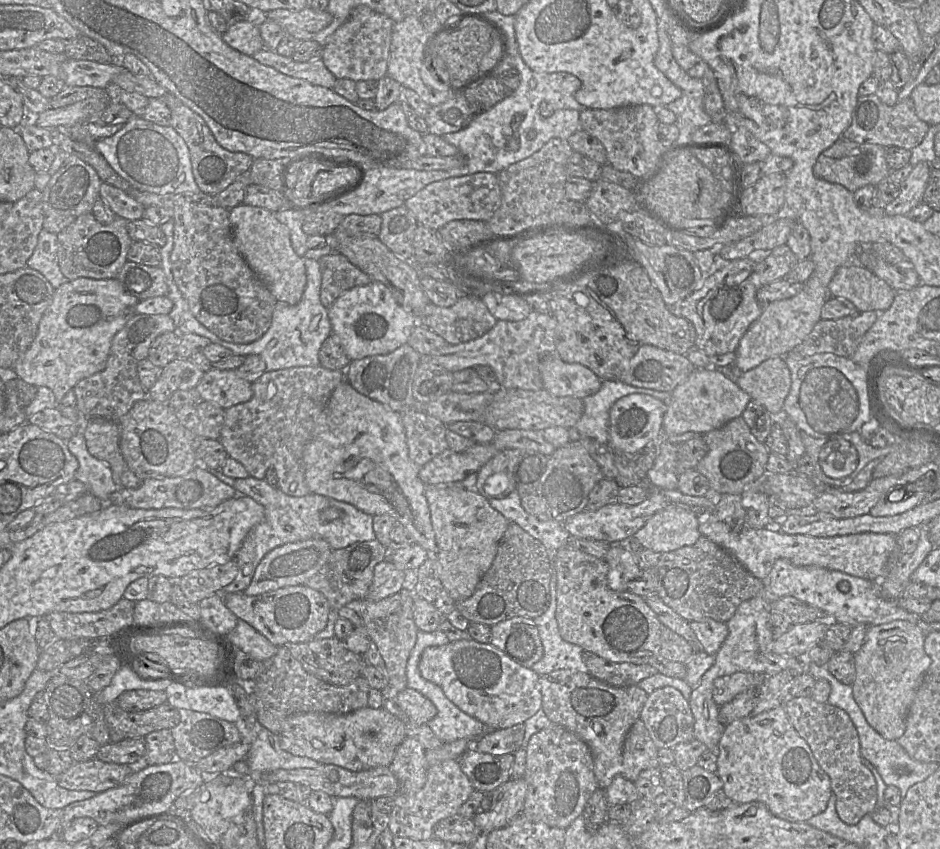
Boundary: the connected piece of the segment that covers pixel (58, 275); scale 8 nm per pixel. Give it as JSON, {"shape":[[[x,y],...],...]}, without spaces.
{"shape":[[[44,229],[39,234],[38,243],[27,261],[27,267],[40,272],[54,289],[69,282],[59,267],[57,234]]]}

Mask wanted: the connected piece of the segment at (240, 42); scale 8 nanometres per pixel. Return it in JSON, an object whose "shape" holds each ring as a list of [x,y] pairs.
{"shape":[[[259,22],[233,23],[222,34],[222,38],[230,47],[248,56],[264,49]]]}

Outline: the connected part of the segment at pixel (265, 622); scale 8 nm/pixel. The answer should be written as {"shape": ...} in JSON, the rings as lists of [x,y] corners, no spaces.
{"shape":[[[305,584],[288,586],[255,596],[248,596],[243,592],[222,592],[221,595],[224,604],[238,619],[249,623],[277,647],[312,640],[326,627],[331,611],[326,597]]]}

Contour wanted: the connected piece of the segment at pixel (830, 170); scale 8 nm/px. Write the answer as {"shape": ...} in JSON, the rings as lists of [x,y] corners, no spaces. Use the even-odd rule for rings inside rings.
{"shape":[[[840,137],[818,157],[814,176],[829,183],[840,184],[851,192],[865,185],[878,185],[887,179],[891,170],[885,159],[885,147],[872,143],[858,143]]]}

